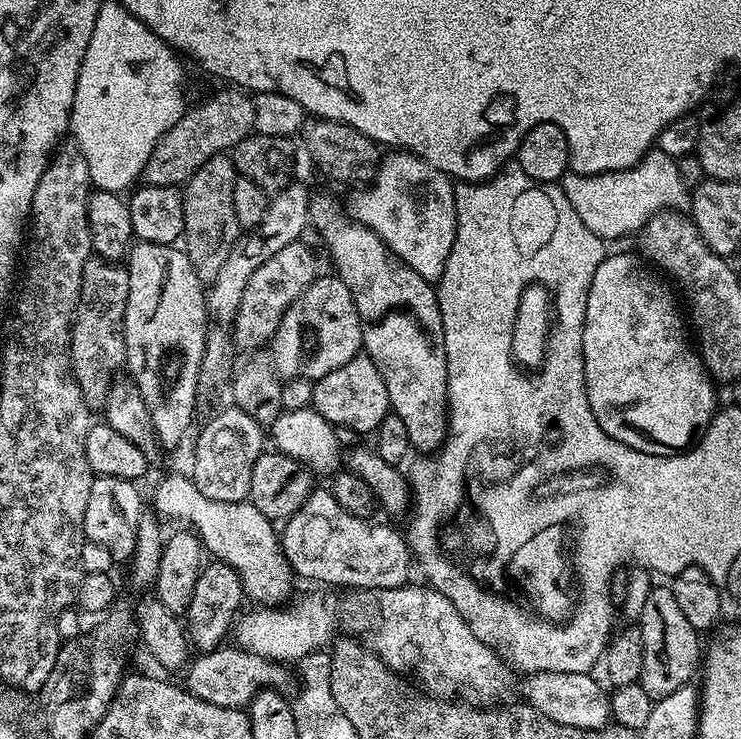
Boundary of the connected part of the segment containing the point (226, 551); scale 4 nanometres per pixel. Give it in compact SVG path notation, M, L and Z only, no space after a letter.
M187 475L166 477L157 486L152 504L157 517L188 519L193 524L189 525L200 538L203 551L236 571L244 587L245 597L249 601L253 600L253 605L280 606L291 597L288 595L292 592L294 573L284 557L277 525L268 520L266 514L261 514L258 506L247 500L214 502L214 498L206 498L206 494L202 494L202 490L198 490L198 486Z

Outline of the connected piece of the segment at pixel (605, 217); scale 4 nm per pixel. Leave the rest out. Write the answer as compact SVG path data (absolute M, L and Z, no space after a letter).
M658 146L645 154L632 168L621 172L603 172L597 176L583 176L569 171L562 187L574 214L586 222L601 240L611 242L619 236L639 233L648 220L665 210L684 210L690 204L690 192L684 186L677 161Z

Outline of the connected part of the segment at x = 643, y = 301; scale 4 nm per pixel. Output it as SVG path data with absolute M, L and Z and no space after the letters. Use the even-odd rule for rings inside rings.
M628 252L605 255L598 270L594 270L594 278L590 278L582 330L586 395L598 424L618 442L655 456L671 456L687 449L718 411L717 385L709 376L693 341L692 344L688 341L685 317L684 320L680 317L667 283L669 281L639 255L631 256Z

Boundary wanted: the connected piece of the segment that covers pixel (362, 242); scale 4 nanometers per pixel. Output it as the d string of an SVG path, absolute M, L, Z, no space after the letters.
M313 195L309 202L308 218L311 227L316 227L322 243L328 247L335 275L350 290L354 306L360 315L363 355L378 366L382 382L386 382L388 407L391 415L402 418L410 433L413 449L420 454L431 454L444 445L448 434L448 387L446 386L446 354L444 353L444 327L440 313L440 298L437 289L423 280L410 266L406 266L365 224L358 224L332 196Z

